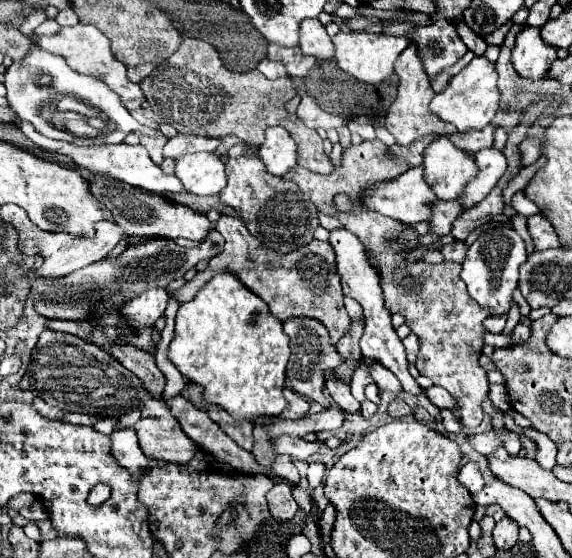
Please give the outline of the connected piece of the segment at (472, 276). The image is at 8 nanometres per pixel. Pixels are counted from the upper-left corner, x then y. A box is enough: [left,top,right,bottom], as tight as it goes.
[460,225,526,317]

